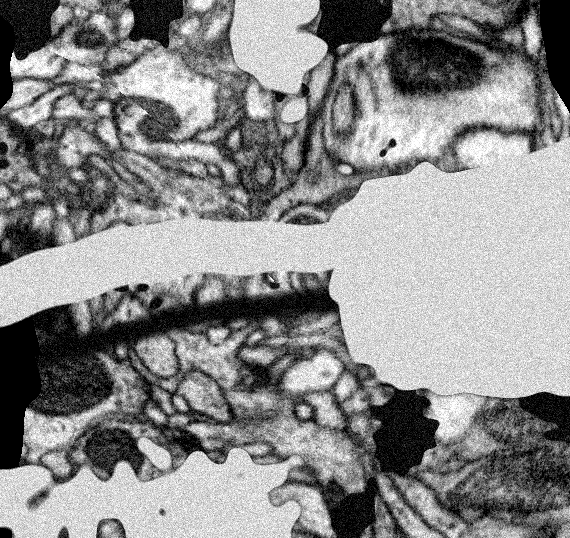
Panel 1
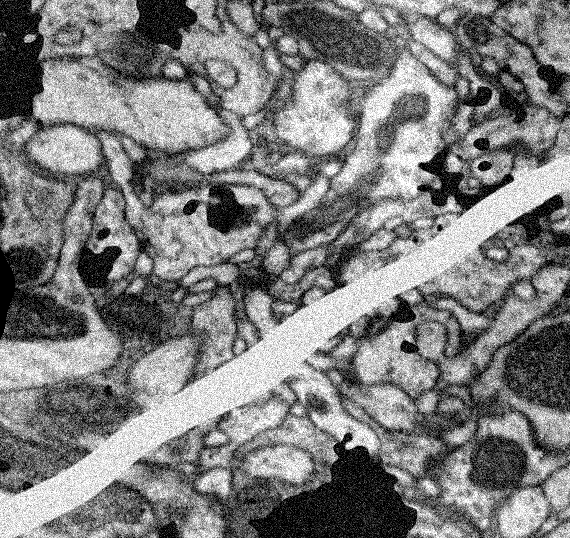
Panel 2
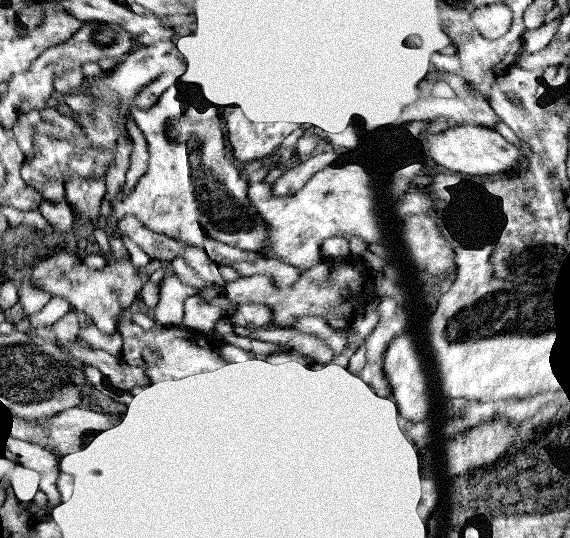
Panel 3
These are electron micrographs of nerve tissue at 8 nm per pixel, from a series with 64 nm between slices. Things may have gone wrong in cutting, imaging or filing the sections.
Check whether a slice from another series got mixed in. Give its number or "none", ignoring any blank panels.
none

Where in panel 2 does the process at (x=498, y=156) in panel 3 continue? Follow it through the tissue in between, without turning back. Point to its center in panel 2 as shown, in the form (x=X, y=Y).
(x=73, y=151)

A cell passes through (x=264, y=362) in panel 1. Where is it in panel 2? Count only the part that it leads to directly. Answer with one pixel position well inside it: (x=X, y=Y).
(x=346, y=349)

